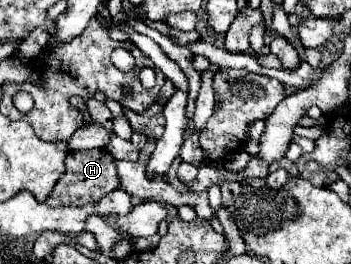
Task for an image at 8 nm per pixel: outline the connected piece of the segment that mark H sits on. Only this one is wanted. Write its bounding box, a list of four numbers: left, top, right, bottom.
[46,150,120,206]

